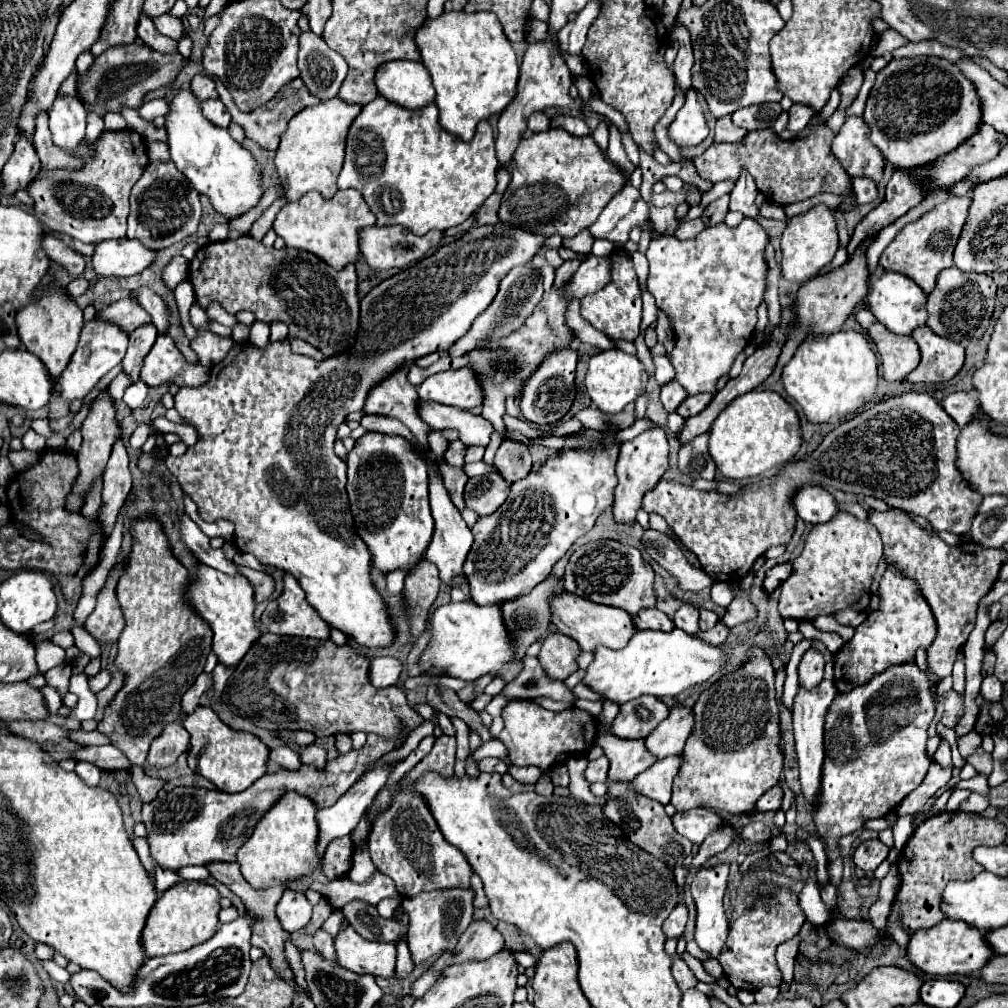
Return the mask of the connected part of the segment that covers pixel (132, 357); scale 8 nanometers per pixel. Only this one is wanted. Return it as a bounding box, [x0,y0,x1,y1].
[123,325,157,381]

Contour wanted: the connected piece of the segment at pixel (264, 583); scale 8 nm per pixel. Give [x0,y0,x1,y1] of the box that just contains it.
[237,565,275,603]

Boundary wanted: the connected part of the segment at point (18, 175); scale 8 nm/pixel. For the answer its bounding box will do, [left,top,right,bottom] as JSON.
[3,135,41,193]

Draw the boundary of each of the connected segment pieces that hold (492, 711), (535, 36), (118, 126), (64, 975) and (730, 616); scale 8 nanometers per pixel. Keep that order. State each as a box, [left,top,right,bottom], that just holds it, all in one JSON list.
[[485,694,509,717],[527,19,547,41],[103,113,128,131],[37,961,69,983],[723,573,757,627]]

